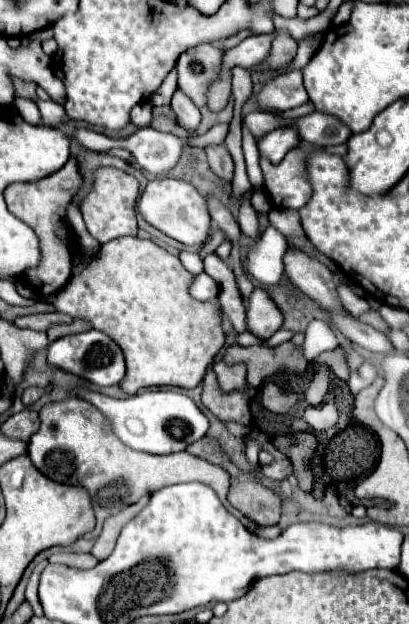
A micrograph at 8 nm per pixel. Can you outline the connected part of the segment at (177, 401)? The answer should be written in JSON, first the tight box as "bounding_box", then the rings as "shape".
{"bounding_box":[82,389,208,455],"shape":[[[84,389],[82,399],[94,403],[104,415],[108,415],[112,429],[116,435],[132,449],[154,453],[154,455],[168,455],[176,451],[184,451],[190,443],[202,439],[208,431],[208,417],[200,411],[200,407],[184,393],[178,391],[144,391],[136,393],[128,399],[114,399],[102,393]]]}

